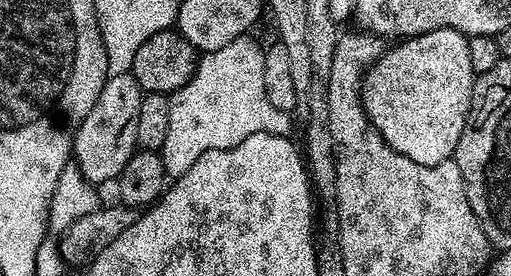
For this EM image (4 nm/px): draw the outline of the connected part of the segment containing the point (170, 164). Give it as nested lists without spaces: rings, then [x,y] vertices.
[[[252,37],[230,41],[230,45],[222,45],[222,49],[201,54],[192,80],[185,87],[171,92],[170,129],[166,132],[166,141],[162,148],[164,168],[169,177],[186,173],[186,169],[190,169],[190,165],[194,165],[194,161],[198,161],[202,153],[230,149],[246,141],[246,137],[254,133],[274,133],[287,136],[293,134],[293,116],[287,111],[274,109],[274,105],[270,105],[270,97],[266,97],[266,80],[262,77],[264,52],[265,48],[259,47]]]

